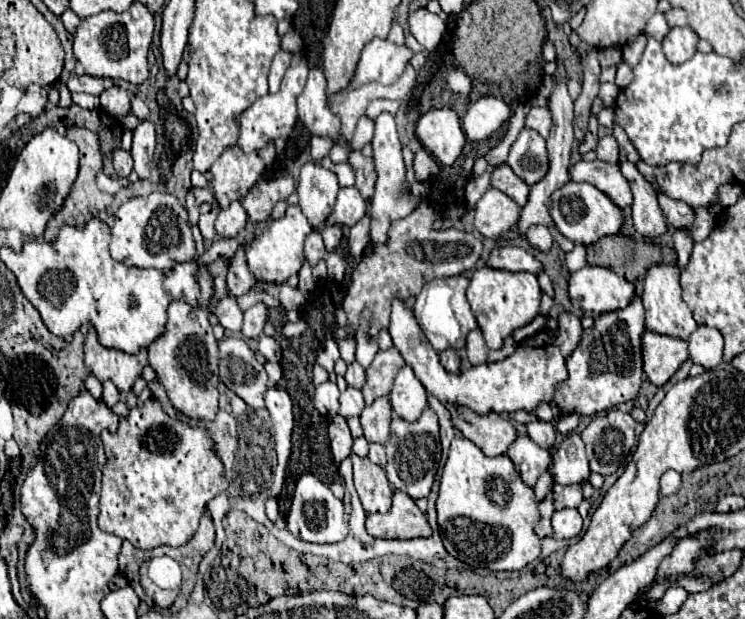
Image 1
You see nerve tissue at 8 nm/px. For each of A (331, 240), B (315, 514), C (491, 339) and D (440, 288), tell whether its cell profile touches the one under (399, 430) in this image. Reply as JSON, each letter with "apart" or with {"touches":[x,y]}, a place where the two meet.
{"A":"apart","B":"apart","C":"apart","D":"apart"}

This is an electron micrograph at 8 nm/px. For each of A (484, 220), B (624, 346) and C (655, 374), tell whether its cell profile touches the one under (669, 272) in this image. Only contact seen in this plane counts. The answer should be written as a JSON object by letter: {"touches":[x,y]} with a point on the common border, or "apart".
{"A":"apart","B":{"touches":[642,304]},"C":{"touches":[666,335]}}

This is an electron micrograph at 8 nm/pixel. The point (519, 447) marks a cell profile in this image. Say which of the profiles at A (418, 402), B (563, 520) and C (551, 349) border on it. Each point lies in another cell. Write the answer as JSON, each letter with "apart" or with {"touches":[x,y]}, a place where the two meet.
{"A":"apart","B":"apart","C":"apart"}

